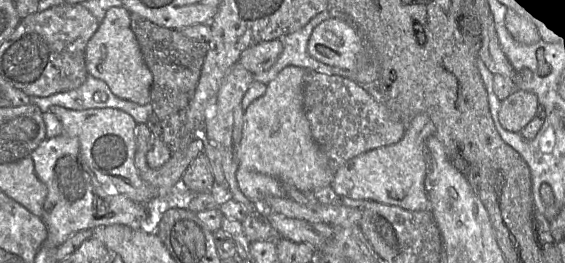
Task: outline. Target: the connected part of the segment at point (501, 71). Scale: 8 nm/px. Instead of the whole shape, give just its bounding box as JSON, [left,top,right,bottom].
[478,17,517,82]

